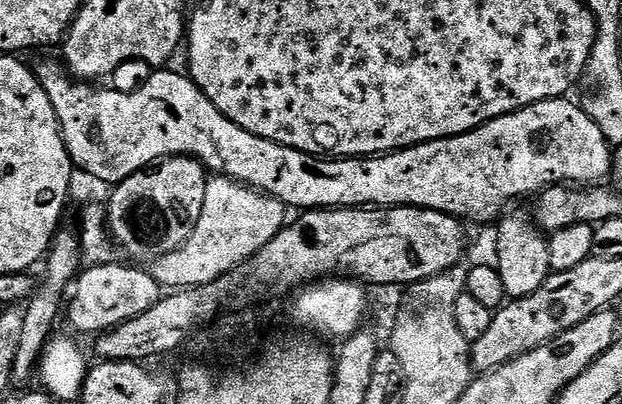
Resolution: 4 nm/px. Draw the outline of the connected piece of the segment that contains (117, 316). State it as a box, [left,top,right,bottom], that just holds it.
[71,262,161,333]

